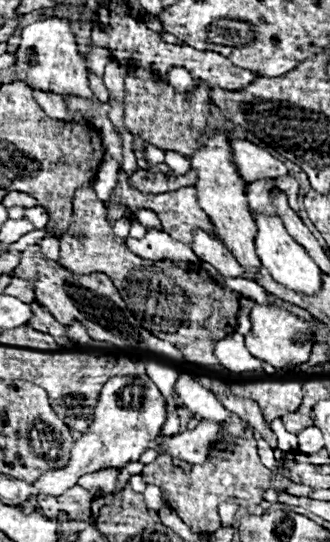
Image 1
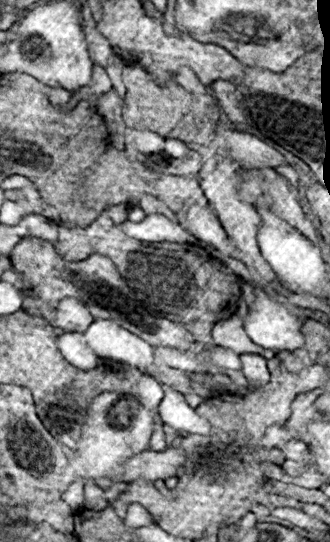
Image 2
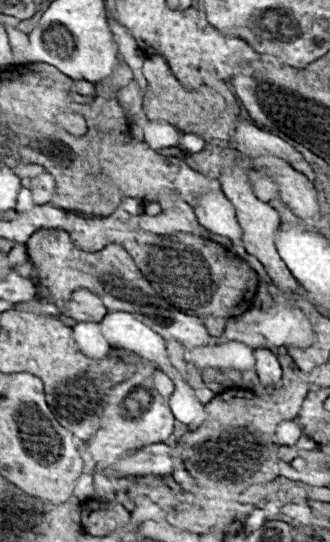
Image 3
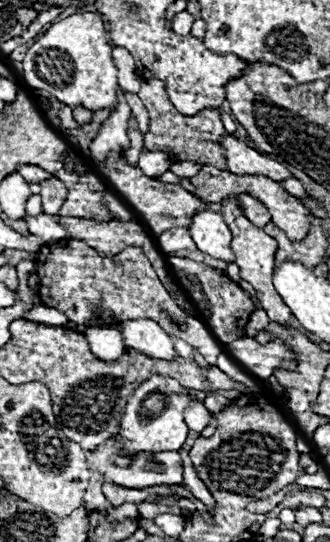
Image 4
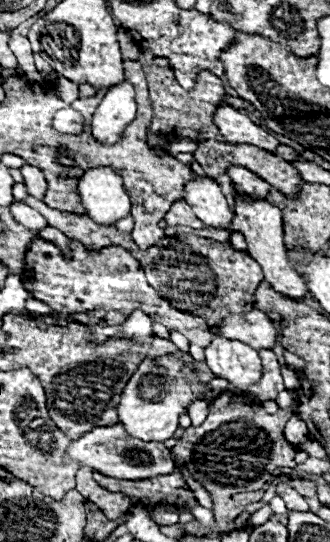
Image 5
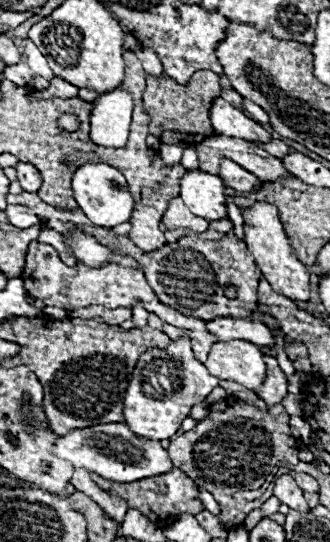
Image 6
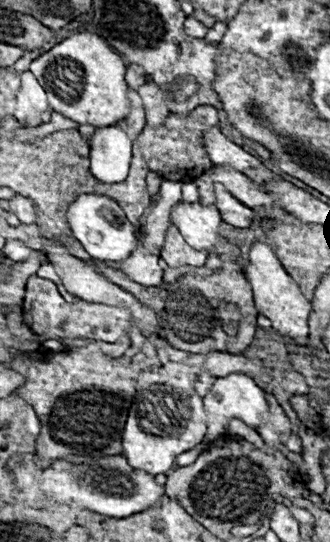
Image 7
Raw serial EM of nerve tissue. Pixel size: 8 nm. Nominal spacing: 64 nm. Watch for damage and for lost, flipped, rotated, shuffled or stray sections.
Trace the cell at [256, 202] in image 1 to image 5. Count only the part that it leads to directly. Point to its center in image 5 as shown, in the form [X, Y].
[242, 179]

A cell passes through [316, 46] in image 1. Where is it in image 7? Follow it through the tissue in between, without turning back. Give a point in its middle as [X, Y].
[285, 29]

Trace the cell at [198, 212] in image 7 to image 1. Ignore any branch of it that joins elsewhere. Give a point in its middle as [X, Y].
[211, 250]

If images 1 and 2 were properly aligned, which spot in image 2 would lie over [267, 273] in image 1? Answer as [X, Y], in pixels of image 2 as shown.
[266, 260]

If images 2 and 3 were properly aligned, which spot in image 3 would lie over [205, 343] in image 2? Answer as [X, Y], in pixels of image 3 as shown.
[218, 338]

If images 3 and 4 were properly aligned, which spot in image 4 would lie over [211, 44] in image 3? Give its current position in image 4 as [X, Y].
[209, 69]

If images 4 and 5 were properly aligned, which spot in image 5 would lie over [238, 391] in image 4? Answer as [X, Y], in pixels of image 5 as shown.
[223, 384]

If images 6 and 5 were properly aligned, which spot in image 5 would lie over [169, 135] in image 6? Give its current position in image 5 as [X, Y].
[169, 135]

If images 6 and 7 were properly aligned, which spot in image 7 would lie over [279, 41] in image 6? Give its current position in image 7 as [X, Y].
[280, 77]

